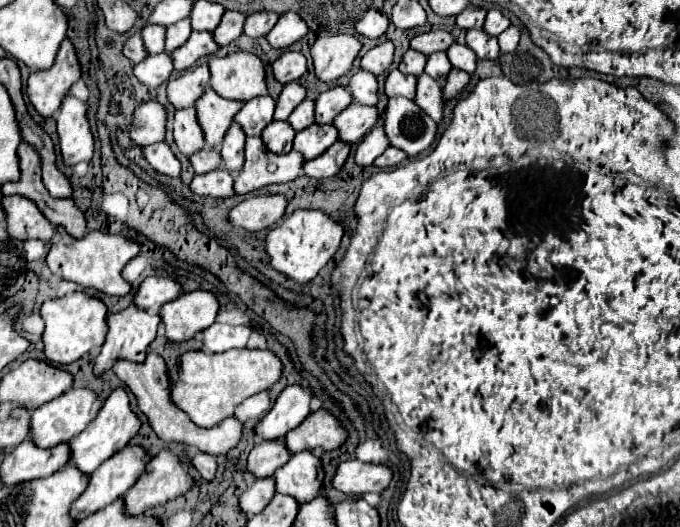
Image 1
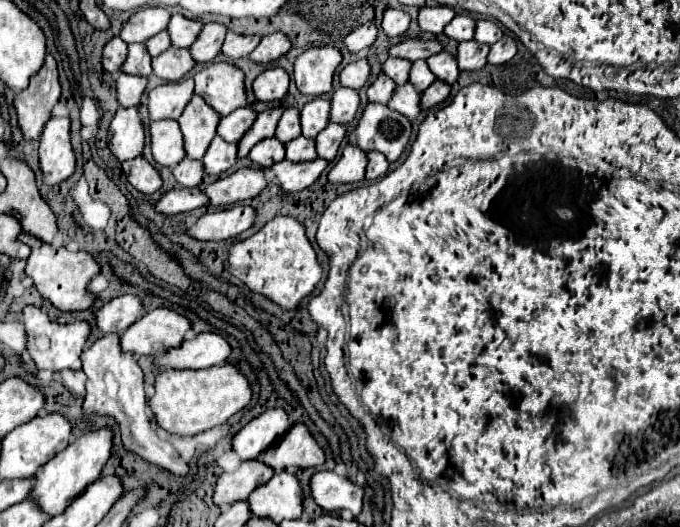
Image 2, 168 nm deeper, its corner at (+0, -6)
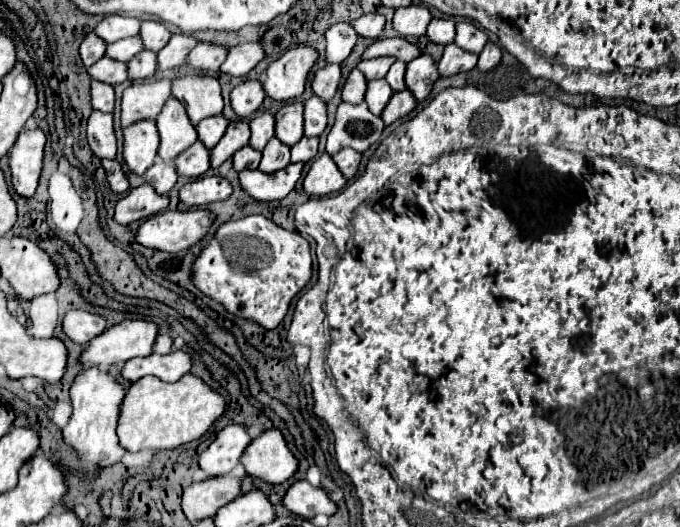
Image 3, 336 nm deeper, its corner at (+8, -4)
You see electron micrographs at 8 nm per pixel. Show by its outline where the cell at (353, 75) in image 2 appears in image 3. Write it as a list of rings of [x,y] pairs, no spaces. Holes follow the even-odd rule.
[[[327,64],[323,70],[319,70],[313,78],[313,92],[321,96],[323,100],[331,100],[333,94],[339,90],[339,84],[343,80],[343,72],[339,64]]]

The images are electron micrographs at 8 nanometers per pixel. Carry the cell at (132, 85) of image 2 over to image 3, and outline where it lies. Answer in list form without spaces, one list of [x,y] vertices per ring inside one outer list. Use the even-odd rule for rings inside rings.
[[[99,80],[91,82],[91,104],[95,110],[113,112],[115,110],[115,88],[111,84],[101,84]]]

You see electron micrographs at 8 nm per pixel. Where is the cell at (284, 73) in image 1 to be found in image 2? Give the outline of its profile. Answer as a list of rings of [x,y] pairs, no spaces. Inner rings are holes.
[[[269,68],[253,82],[253,94],[259,102],[281,100],[289,88],[289,74],[281,68]]]

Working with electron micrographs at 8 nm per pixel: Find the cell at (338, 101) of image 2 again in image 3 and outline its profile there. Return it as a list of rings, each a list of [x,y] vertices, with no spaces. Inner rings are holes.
[[[313,96],[305,104],[305,136],[319,136],[327,126],[327,102]]]

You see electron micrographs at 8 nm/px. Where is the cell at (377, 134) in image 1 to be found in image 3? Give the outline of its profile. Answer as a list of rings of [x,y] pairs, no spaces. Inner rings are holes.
[[[331,154],[319,156],[303,180],[303,188],[311,196],[327,196],[339,192],[345,184],[347,180],[341,176],[341,172],[337,172],[337,164],[333,164]]]

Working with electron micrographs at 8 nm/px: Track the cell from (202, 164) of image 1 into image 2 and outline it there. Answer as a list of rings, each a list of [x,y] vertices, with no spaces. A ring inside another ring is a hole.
[[[183,158],[175,168],[173,168],[173,176],[177,180],[179,186],[183,188],[195,188],[201,184],[203,178],[203,170],[201,170],[201,162],[193,162],[189,158]]]

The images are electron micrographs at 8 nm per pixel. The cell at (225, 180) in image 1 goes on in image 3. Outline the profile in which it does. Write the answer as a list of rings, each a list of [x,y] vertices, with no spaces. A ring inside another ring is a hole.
[[[149,184],[131,188],[125,198],[121,198],[115,206],[115,220],[119,224],[133,224],[155,216],[169,208],[169,196],[157,196]]]

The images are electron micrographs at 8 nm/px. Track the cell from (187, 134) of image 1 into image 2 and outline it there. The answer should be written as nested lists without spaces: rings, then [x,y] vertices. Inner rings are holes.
[[[157,120],[149,124],[151,154],[159,166],[173,168],[185,158],[181,130],[177,130],[177,120]]]

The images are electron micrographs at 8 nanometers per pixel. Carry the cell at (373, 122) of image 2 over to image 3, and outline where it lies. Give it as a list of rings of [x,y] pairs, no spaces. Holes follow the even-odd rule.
[[[345,104],[337,108],[335,124],[327,138],[327,152],[339,152],[341,148],[353,148],[365,152],[375,144],[385,130],[385,124],[379,116],[373,116],[367,104]]]

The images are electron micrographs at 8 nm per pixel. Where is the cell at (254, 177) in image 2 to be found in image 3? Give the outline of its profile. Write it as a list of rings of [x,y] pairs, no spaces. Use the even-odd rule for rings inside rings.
[[[205,176],[199,180],[187,182],[179,192],[181,200],[191,208],[205,206],[217,200],[227,200],[231,194],[233,194],[233,186],[223,176]]]

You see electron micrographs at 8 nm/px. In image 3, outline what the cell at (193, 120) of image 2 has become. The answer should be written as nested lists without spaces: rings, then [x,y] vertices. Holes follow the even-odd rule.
[[[169,98],[155,120],[161,136],[159,158],[165,162],[173,162],[185,148],[197,142],[197,128],[191,124],[181,100]]]

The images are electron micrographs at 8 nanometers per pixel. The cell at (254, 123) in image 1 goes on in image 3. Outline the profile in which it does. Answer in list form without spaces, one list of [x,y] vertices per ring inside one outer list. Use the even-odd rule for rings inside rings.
[[[219,114],[219,116],[211,116],[211,118],[205,118],[197,124],[197,132],[199,132],[199,140],[213,148],[213,144],[217,144],[217,140],[221,140],[221,136],[225,134],[225,128],[229,126],[229,120]]]

